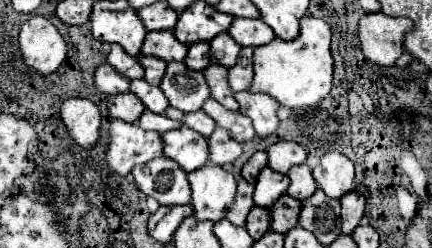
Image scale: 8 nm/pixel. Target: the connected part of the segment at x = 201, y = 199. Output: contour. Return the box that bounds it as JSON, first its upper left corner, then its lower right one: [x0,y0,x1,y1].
[188,164,236,222]

